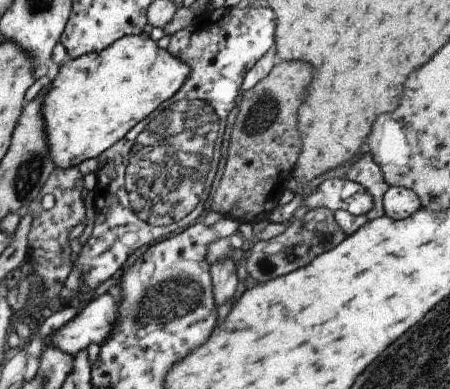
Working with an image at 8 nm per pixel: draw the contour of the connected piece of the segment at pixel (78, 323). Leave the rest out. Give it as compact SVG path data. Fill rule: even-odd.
M108 293L88 302L80 312L42 339L42 345L53 346L60 352L74 354L85 350L89 343L99 345L112 333L116 320L115 299Z

